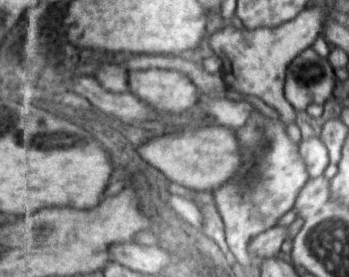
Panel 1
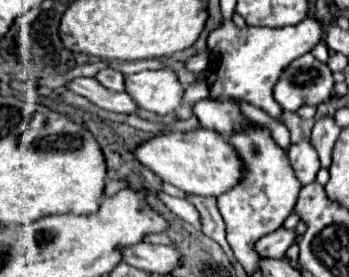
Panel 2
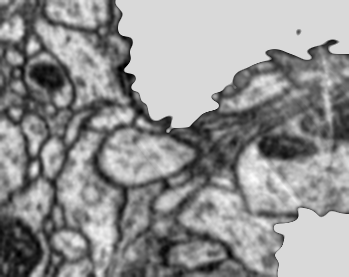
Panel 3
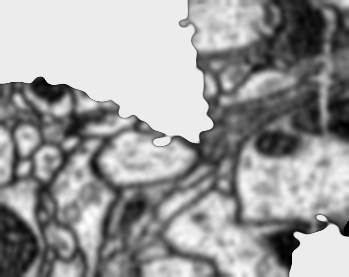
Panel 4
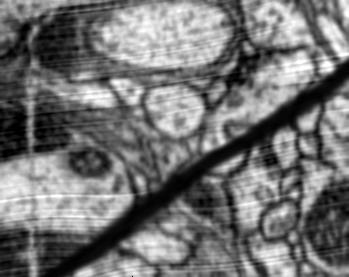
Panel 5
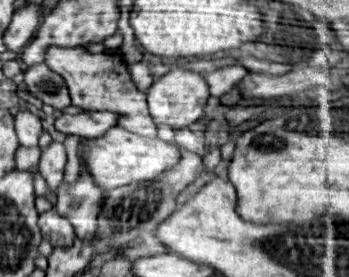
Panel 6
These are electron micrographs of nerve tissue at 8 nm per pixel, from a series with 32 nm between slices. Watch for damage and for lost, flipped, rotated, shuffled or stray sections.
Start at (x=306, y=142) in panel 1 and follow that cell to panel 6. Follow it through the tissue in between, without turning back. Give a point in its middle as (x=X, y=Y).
(x=53, y=161)

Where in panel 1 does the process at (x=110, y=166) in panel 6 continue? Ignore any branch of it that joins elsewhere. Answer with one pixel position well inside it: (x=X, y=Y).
(x=200, y=158)

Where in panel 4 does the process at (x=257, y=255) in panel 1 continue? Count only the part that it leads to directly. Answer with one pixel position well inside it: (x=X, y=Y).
(x=64, y=244)

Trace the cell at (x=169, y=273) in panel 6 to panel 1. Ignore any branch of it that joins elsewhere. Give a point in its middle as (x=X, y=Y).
(x=150, y=261)

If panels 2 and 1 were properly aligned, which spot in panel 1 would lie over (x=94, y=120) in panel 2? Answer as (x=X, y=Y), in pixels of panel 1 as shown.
(x=97, y=122)

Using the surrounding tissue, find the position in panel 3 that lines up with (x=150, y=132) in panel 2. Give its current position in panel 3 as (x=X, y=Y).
(x=190, y=134)

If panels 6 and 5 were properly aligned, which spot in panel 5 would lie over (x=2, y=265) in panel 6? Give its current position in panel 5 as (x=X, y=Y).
(x=340, y=254)

